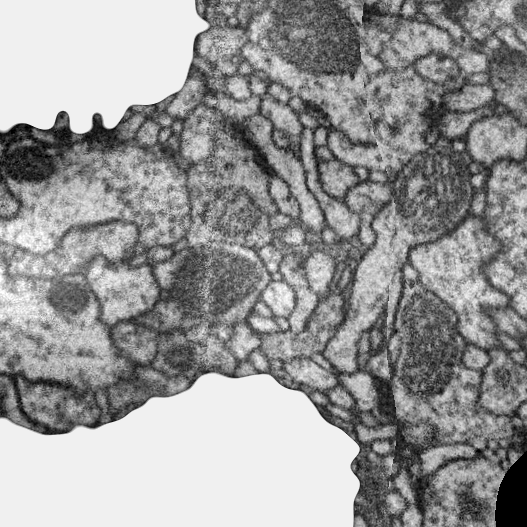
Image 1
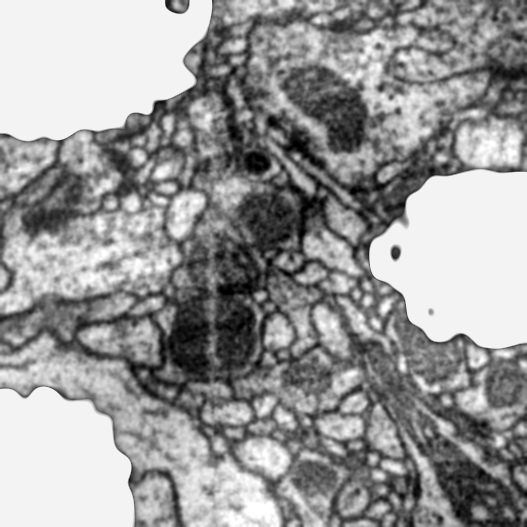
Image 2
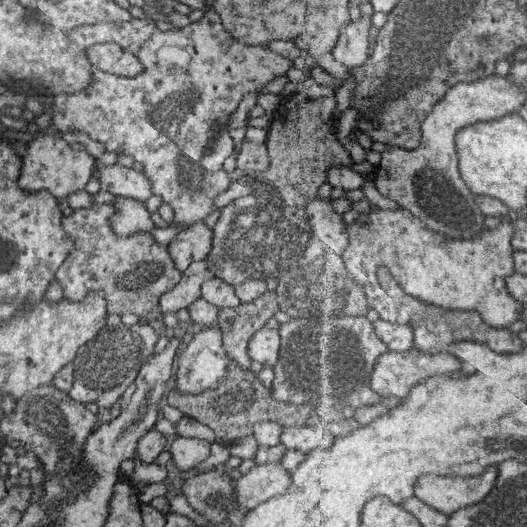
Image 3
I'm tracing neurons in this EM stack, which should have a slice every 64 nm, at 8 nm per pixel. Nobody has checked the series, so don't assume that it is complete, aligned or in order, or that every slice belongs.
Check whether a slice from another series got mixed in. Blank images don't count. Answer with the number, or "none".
none

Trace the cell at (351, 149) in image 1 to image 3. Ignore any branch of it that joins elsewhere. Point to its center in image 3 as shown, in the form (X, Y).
(130, 183)

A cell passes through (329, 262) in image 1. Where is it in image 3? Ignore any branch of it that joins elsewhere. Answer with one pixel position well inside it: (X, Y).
(204, 363)

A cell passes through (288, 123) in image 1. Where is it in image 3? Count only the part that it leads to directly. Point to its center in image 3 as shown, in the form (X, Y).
(182, 297)

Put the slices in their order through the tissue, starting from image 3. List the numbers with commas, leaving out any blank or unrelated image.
3, 2, 1

